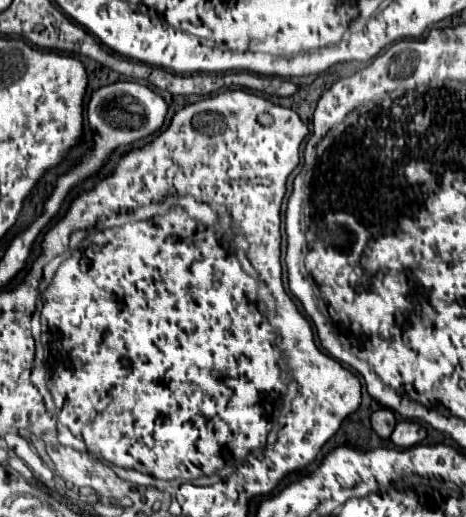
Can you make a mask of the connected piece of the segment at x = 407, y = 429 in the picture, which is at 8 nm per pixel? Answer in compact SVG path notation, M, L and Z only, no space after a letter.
M403 420L395 426L393 434L391 434L391 442L399 448L411 448L415 444L419 444L423 438L427 436L427 430L423 424L419 422L411 422L411 420Z

